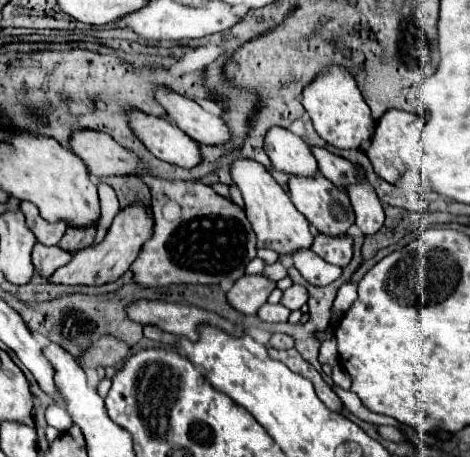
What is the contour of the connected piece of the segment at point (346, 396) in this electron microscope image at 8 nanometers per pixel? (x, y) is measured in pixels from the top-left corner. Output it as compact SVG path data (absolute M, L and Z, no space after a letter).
M334 387L334 391L336 391L336 395L342 399L344 407L346 407L350 413L354 413L358 419L364 419L364 421L368 421L368 423L372 423L372 425L398 425L398 421L394 421L394 419L390 419L390 417L370 413L370 411L362 405L362 401L360 401L352 391L344 391L344 389L340 389L340 387Z

